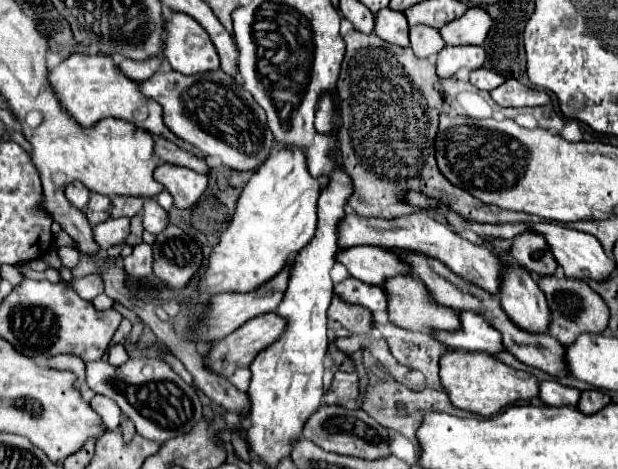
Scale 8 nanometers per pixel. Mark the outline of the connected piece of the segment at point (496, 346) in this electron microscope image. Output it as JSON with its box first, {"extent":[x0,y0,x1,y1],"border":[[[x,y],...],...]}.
{"extent":[434,311,504,355],"border":[[[460,311],[460,323],[462,323],[462,329],[458,333],[436,333],[434,337],[450,349],[480,351],[490,355],[504,351],[500,331],[488,325],[480,313]]]}

